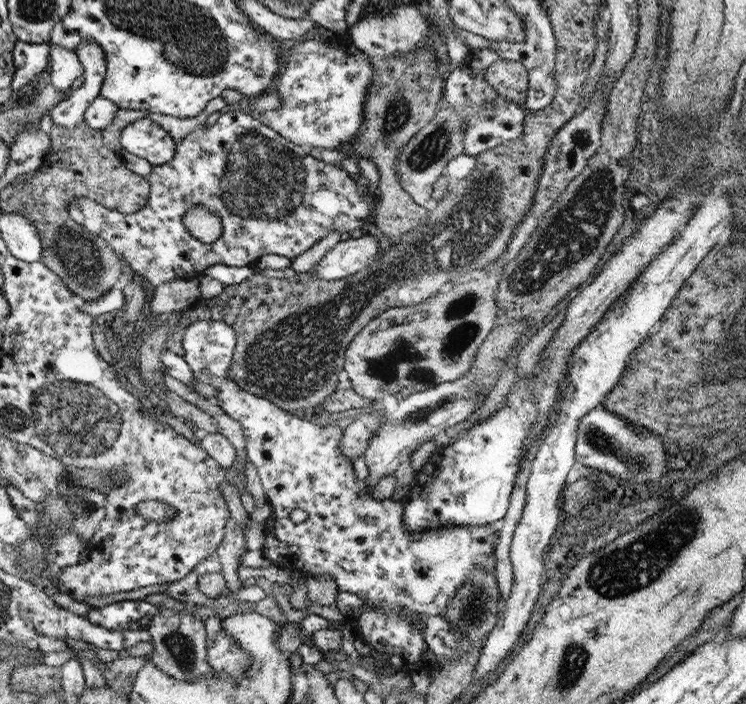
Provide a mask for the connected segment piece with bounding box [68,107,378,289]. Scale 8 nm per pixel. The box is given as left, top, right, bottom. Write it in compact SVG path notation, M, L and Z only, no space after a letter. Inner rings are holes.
M242 107L225 109L220 115L220 118L218 118L215 123L212 123L212 125L206 127L206 125L202 123L194 128L194 131L190 131L188 137L184 137L180 143L176 143L175 158L172 158L167 163L161 165L152 165L152 171L147 177L147 180L149 183L149 198L147 199L145 206L140 208L137 212L123 214L114 209L105 208L103 205L100 205L91 199L80 197L71 202L68 213L76 223L81 224L81 226L89 232L102 237L105 242L110 244L116 257L118 257L120 261L126 262L126 264L135 271L135 274L142 276L150 289L153 289L164 282L170 282L176 279L184 279L185 281L198 279L200 276L204 275L208 266L214 266L214 264L225 264L226 266L237 267L252 266L252 264L257 263L258 260L266 255L279 255L294 260L312 248L318 241L327 237L330 231L337 230L340 234L358 233L363 228L364 219L370 216L370 209L374 206L374 202L376 204L375 197L378 197L377 192L368 187L364 182L356 182L356 178L352 178L352 176L346 173L342 168L336 167L336 165L327 164L322 160L312 157L307 149L289 141L287 137L283 137L271 126L256 120L255 117ZM199 206L206 206L211 212L220 216L220 219L222 220L222 235L211 244L205 244L202 241L197 240L194 236L191 236L184 223L184 217L186 217L187 212L191 211L191 208Z

